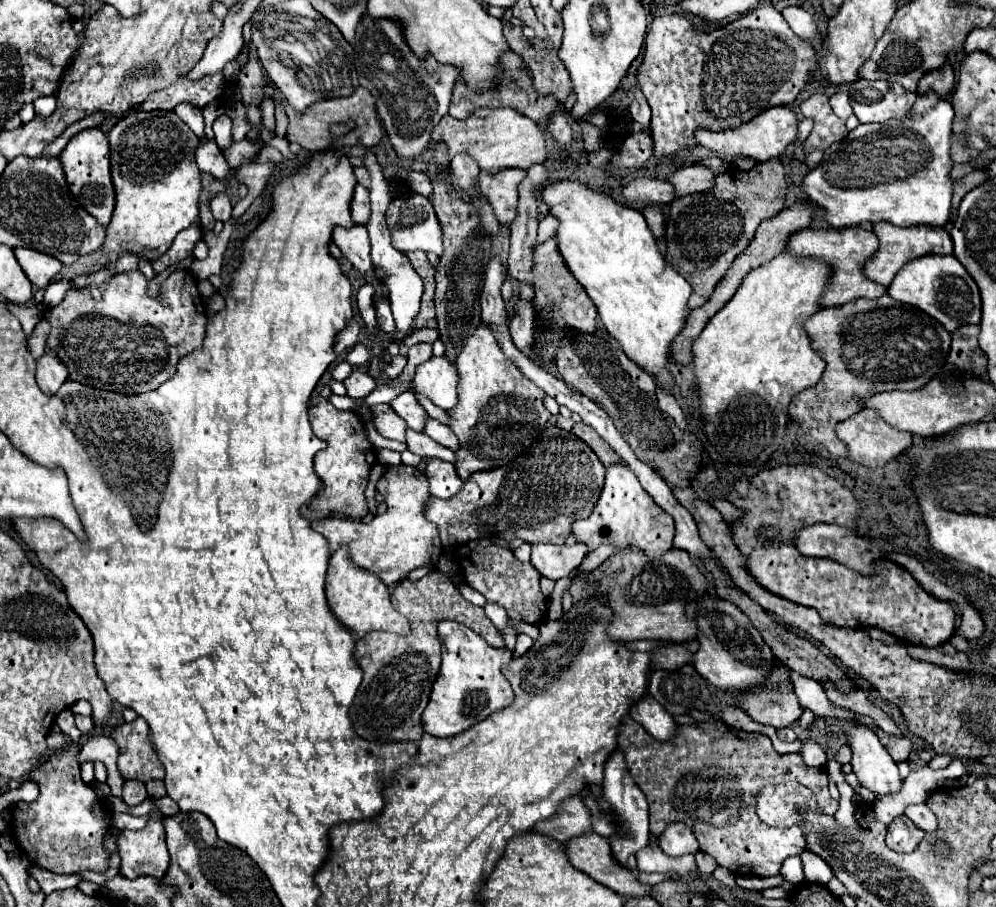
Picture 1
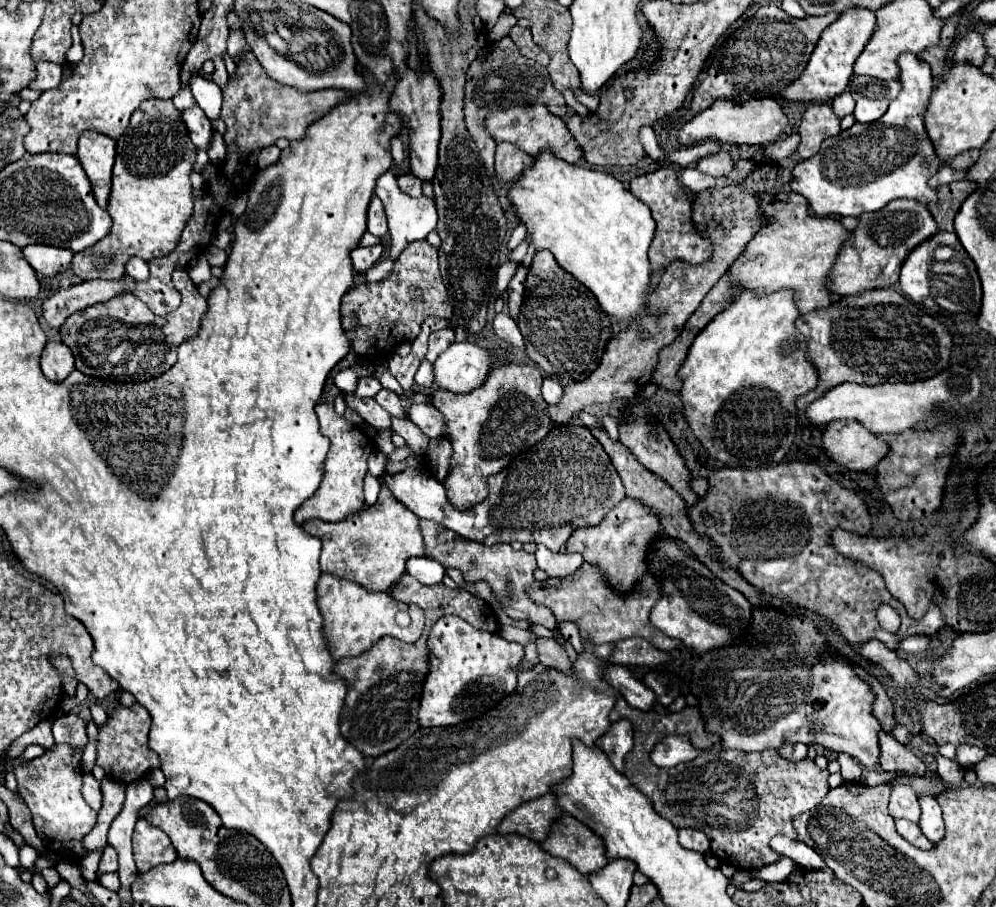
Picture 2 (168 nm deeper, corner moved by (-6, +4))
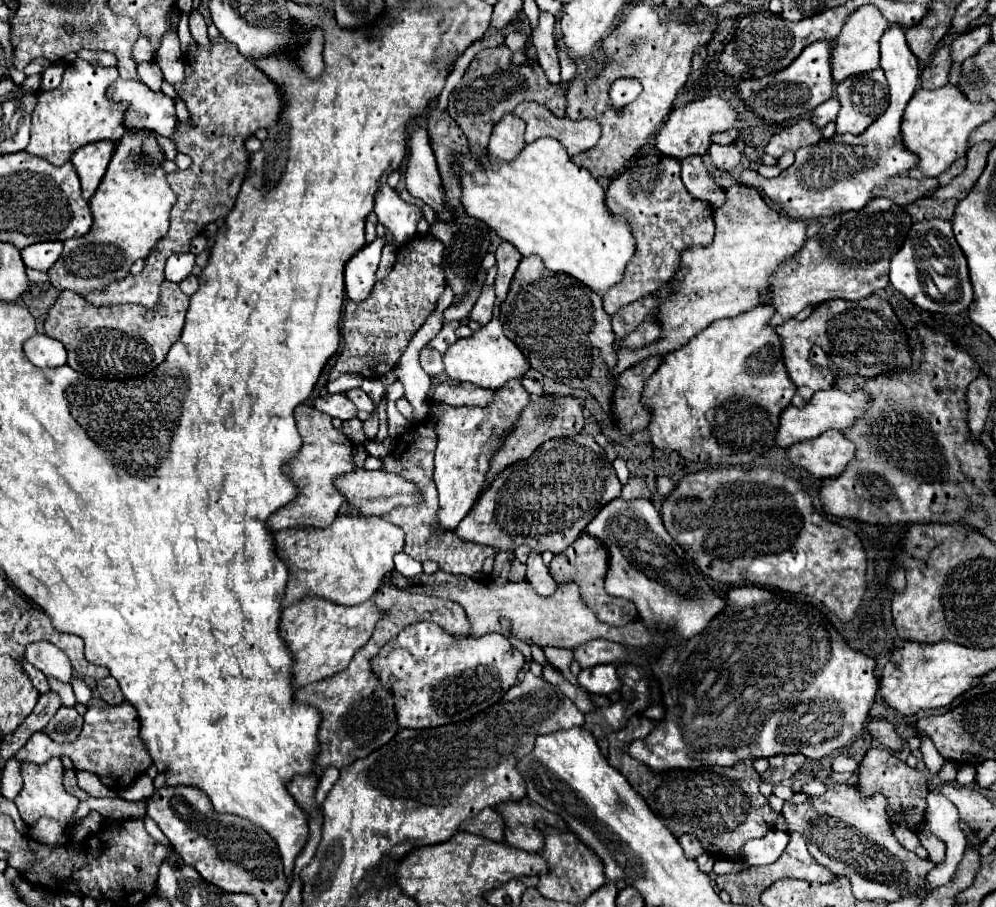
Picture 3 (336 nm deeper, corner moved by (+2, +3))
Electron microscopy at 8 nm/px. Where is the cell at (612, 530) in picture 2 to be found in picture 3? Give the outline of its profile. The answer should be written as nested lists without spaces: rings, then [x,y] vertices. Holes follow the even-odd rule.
[[[581,534],[569,548],[565,548],[561,554],[557,554],[551,564],[549,564],[551,574],[555,576],[557,584],[563,584],[567,580],[573,580],[579,584],[581,594],[585,604],[595,612],[595,616],[607,624],[617,624],[623,626],[631,620],[637,618],[637,608],[631,600],[625,598],[617,598],[605,592],[605,576],[609,570],[609,552],[607,546],[603,544],[603,540],[591,536],[591,534]]]

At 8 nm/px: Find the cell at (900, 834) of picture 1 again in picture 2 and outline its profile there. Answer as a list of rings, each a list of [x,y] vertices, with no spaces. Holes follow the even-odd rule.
[[[899,819],[899,821],[897,821],[897,833],[899,833],[903,839],[907,839],[911,845],[919,847],[919,849],[931,849],[931,847],[933,847],[933,843],[921,833],[919,825],[915,825],[915,823],[911,823],[911,821]]]

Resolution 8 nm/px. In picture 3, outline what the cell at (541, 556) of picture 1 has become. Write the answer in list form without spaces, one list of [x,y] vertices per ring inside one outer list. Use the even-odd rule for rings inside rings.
[[[531,552],[529,554],[529,560],[527,560],[527,576],[525,578],[527,578],[527,582],[533,584],[535,592],[539,592],[541,596],[549,596],[557,588],[555,578],[551,576],[549,568],[543,564],[539,552]]]

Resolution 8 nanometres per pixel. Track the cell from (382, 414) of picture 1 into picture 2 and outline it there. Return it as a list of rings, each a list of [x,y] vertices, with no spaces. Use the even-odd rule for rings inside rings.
[[[355,393],[343,395],[345,405],[353,409],[357,415],[361,415],[371,427],[375,429],[389,429],[391,427],[391,415],[375,403],[375,399],[359,399]]]

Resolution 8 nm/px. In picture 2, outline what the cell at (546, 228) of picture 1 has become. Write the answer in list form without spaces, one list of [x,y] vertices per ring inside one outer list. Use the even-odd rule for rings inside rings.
[[[509,261],[499,267],[499,271],[497,271],[497,299],[505,293],[515,269],[517,269],[517,263],[509,263]]]

